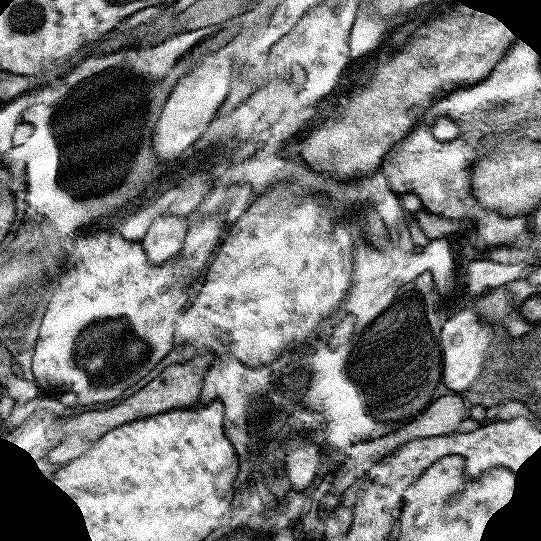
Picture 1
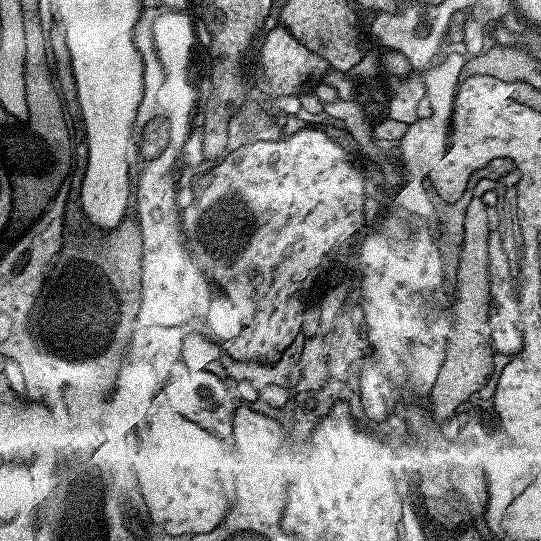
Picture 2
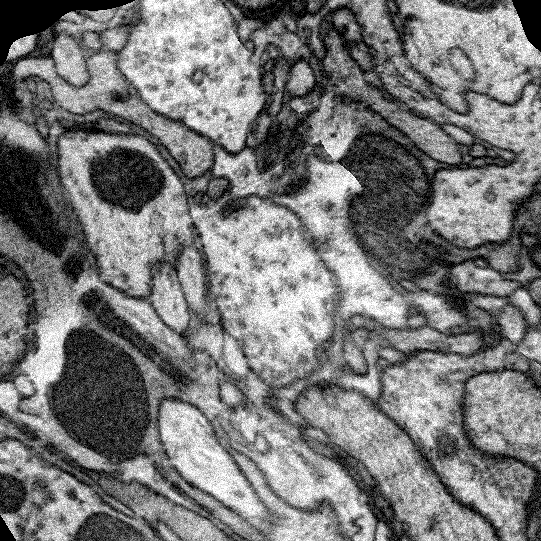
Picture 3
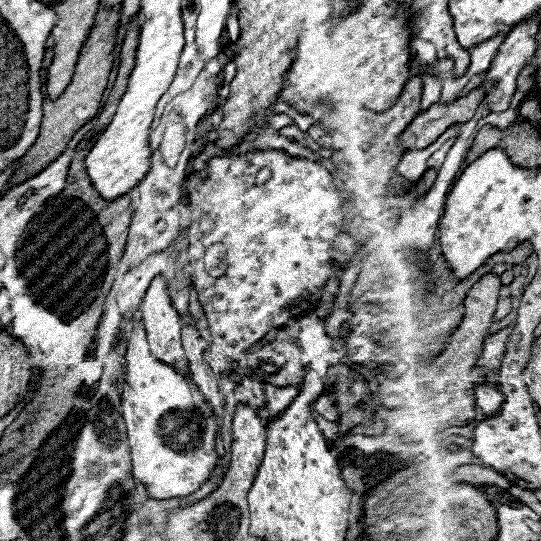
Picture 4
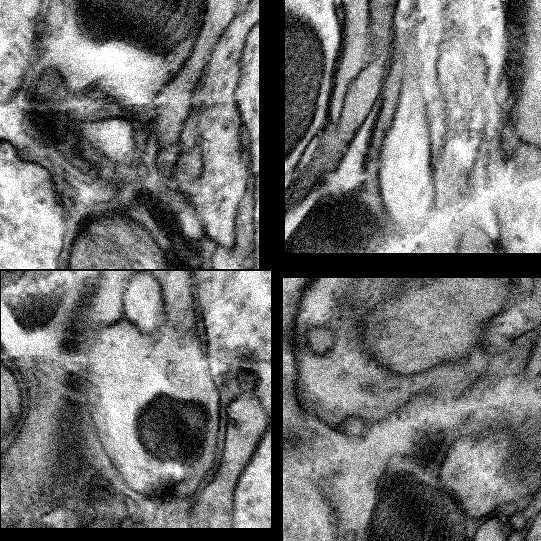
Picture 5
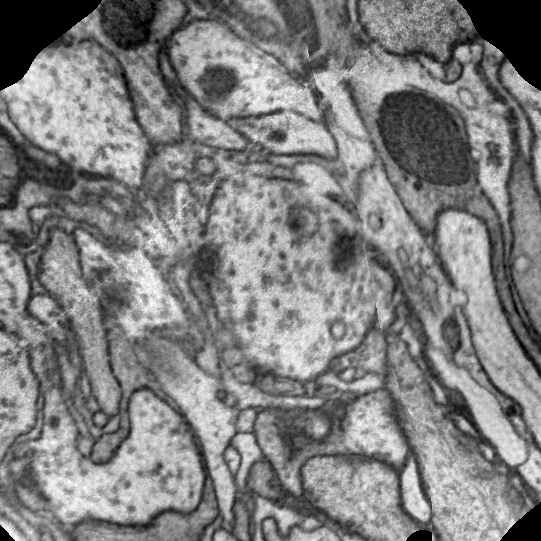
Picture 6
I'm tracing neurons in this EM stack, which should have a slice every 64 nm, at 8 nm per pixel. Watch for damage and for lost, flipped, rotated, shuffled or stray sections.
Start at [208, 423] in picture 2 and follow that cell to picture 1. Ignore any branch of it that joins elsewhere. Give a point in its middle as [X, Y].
[165, 238]

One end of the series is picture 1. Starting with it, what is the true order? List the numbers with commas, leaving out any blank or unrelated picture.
1, 5, 3, 4, 6, 2

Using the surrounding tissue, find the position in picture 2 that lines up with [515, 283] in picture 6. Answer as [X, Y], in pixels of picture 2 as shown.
[69, 146]

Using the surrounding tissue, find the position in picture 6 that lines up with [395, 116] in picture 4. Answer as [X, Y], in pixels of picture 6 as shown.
[289, 462]

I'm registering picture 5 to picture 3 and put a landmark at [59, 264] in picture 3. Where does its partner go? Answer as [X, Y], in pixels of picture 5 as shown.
[59, 387]

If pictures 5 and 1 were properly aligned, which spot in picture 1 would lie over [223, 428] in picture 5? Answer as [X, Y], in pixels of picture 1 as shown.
[149, 378]

